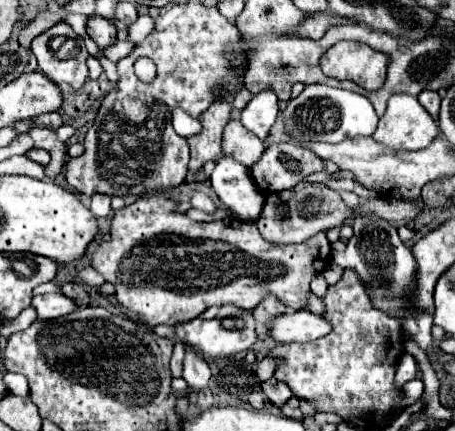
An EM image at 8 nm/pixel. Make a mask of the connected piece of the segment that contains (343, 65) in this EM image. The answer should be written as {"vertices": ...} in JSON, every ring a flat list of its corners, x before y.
{"vertices":[[339,41,321,57,319,65,327,77,349,79,367,91,375,91,385,81,389,55,359,41]]}

